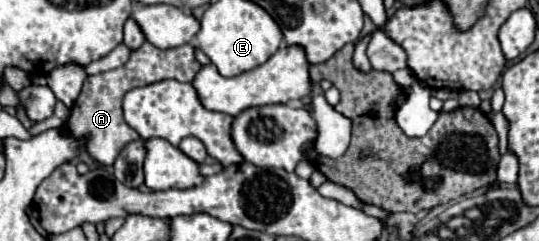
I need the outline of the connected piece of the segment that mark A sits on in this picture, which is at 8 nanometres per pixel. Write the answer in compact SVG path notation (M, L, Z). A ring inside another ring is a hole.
M144 42L140 50L130 54L130 60L114 70L100 72L96 76L88 76L84 80L82 92L76 104L70 110L70 118L66 122L70 134L74 138L84 138L84 150L92 156L94 162L100 166L112 166L118 158L120 150L128 144L138 140L140 136L132 130L122 118L122 98L128 90L154 84L160 80L178 80L178 82L192 82L194 74L200 70L200 62L194 58L194 44L184 44L170 50L160 50L150 42Z

